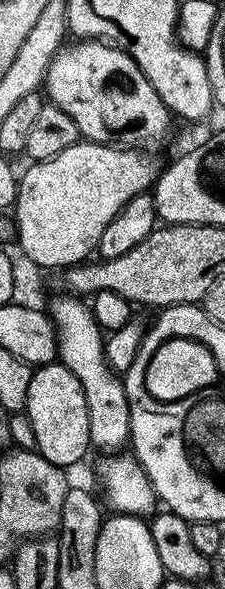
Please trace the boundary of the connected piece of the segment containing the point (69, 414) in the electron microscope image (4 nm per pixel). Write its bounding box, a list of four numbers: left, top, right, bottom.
[26,364,90,470]

